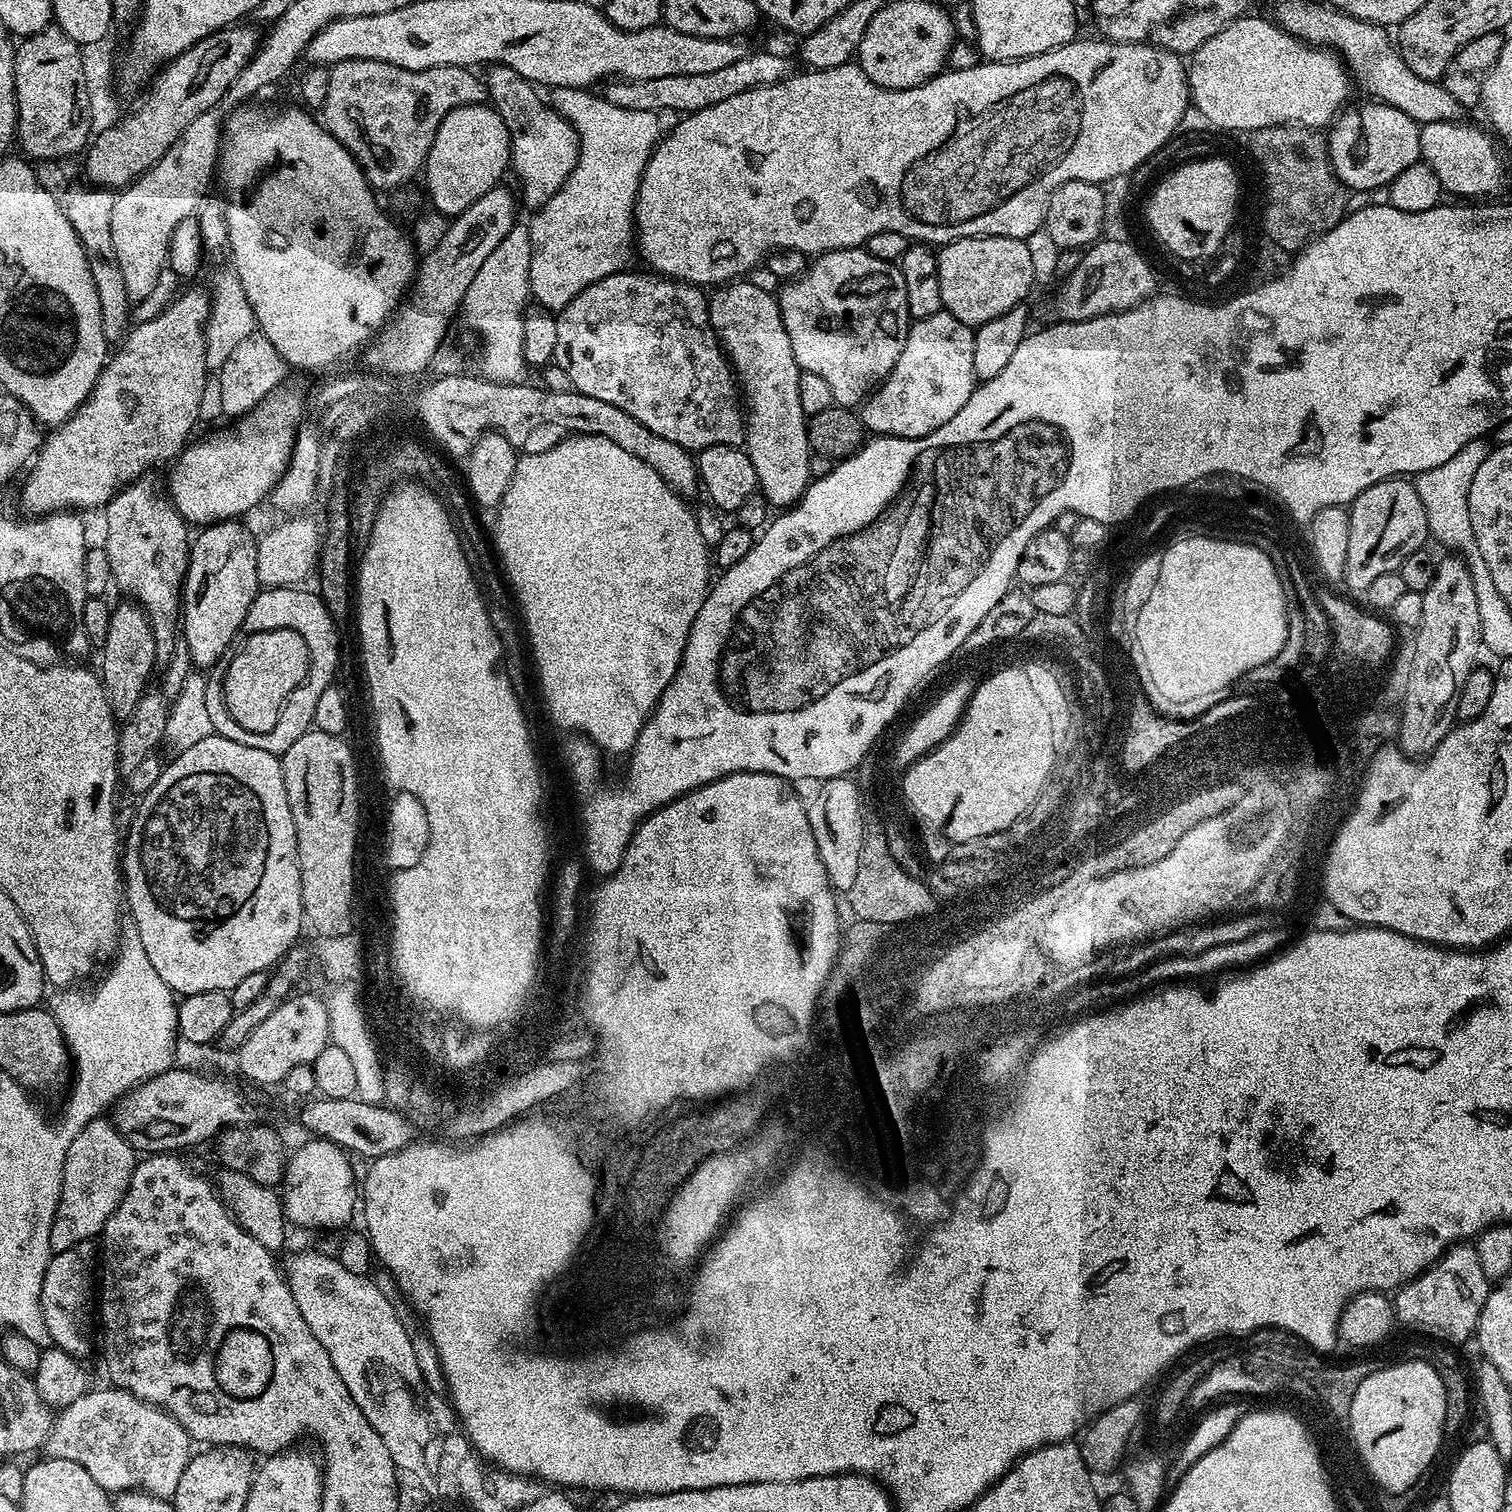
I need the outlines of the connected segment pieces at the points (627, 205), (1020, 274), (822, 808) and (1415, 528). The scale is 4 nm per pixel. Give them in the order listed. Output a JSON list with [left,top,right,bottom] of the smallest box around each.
[[528,88,661,310],[936,236,1034,330],[807,776,861,889],[1342,478,1429,593]]

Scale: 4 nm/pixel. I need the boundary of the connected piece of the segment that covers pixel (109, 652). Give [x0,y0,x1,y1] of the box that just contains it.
[98,603,156,722]

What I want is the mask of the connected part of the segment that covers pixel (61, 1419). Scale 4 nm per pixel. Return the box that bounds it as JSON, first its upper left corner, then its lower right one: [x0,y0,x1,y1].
[42,1386,190,1500]

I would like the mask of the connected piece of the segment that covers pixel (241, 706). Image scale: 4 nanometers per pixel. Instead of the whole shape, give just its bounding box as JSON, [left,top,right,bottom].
[223,628,309,733]

